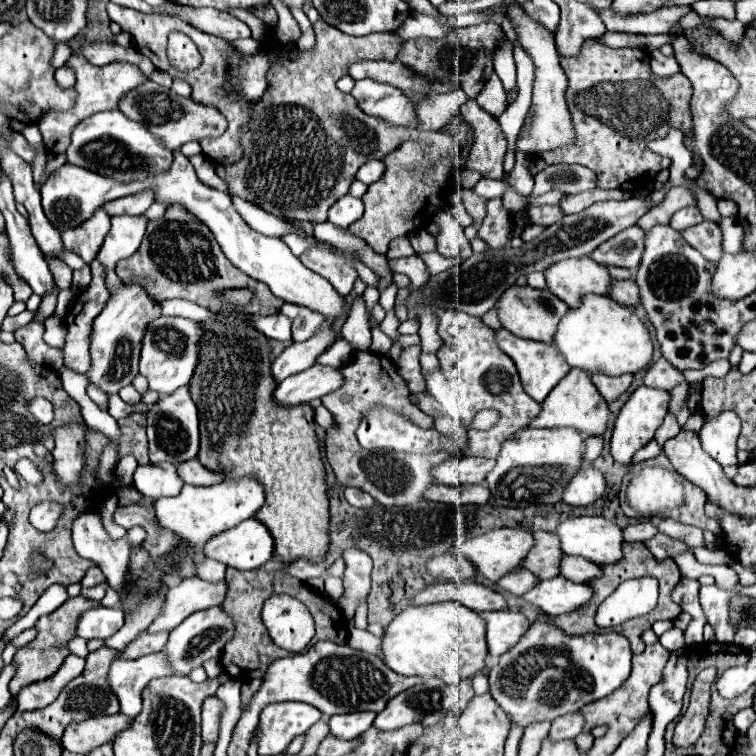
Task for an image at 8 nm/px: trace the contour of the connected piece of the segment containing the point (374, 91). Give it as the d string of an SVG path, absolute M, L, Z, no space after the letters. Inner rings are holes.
M357 80L351 90L359 108L369 116L379 116L395 126L417 126L415 104L399 88L375 80Z

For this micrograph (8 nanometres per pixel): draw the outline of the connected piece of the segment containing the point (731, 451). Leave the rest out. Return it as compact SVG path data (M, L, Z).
M721 412L715 420L707 418L701 432L699 440L705 452L717 460L721 466L729 464L739 464L737 462L737 436L741 432L741 422L737 414L733 412Z

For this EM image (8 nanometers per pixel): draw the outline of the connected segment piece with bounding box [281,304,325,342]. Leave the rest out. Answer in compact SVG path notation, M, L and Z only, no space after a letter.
M283 304L281 314L293 320L293 340L295 342L303 342L311 338L313 334L317 334L319 326L325 322L325 318L321 318L319 312L313 312L303 306L293 306L293 304Z

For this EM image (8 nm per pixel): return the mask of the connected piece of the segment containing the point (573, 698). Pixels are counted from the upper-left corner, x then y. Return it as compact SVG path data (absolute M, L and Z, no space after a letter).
M543 616L529 628L529 632L515 644L515 648L505 652L499 658L499 662L491 668L489 684L493 700L509 714L509 718L521 726L527 726L535 720L551 722L557 716L579 712L585 704L601 700L611 692L615 692L629 678L629 674L631 674L631 648L621 634L605 632L605 634L567 636L555 626L549 626Z

